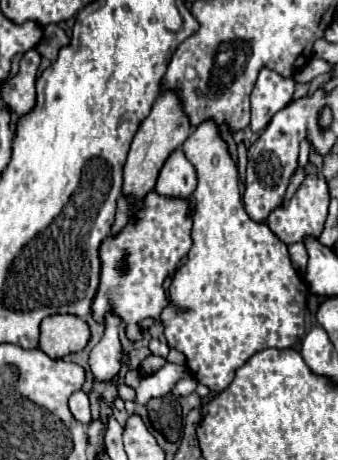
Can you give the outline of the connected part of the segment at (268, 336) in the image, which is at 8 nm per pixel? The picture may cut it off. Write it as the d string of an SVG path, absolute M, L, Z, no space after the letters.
M204 121L184 143L186 159L198 173L198 187L194 197L198 201L196 215L192 217L192 249L186 263L174 273L170 285L170 303L160 313L164 337L170 347L176 347L186 355L186 367L198 383L210 391L224 391L236 369L240 369L254 353L274 347L288 349L304 335L304 309L308 287L298 271L292 267L288 249L270 233L266 223L252 221L242 205L238 187L238 171L232 161L226 143L220 139L214 121Z

